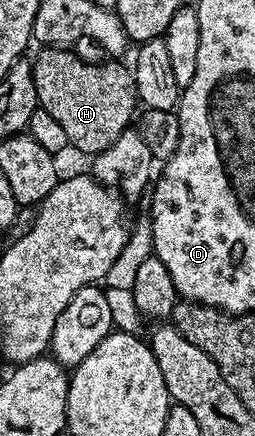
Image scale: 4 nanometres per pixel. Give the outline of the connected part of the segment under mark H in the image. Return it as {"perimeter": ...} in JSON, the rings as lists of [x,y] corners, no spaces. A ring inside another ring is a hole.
{"perimeter":[[[45,47],[40,52],[32,66],[37,105],[60,123],[72,150],[95,156],[108,149],[135,119],[139,105],[135,73],[118,60],[87,63],[71,49]]]}

